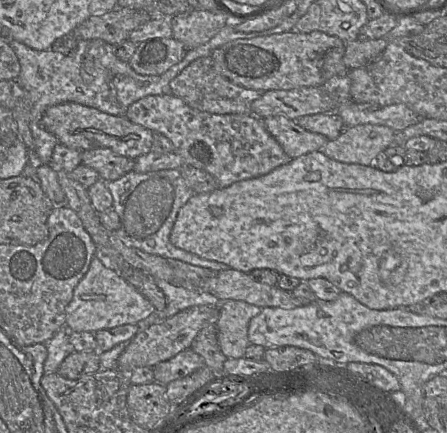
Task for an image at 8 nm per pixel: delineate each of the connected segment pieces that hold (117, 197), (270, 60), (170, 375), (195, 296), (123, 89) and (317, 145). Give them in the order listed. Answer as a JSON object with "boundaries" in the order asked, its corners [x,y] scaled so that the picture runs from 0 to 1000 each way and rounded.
{"boundaries":[[[[403,390],[329,400],[293,395],[264,416],[239,420],[239,432],[251,448],[251,483],[268,506],[268,524],[253,538],[284,568],[369,598],[403,600],[477,626],[519,621],[506,610],[461,600],[396,573],[380,559],[380,540],[396,497],[432,450],[432,439],[414,420]]],[[[635,74],[515,95],[481,113],[470,132],[519,192],[582,212],[720,201],[745,176],[779,173],[770,148],[772,104],[725,74]]],[[[423,804],[349,841],[342,848],[345,880],[374,889],[383,880],[425,866],[454,843],[454,827]]],[[[347,642],[347,654],[371,686],[371,711],[365,718],[345,718],[333,732],[304,748],[311,762],[322,762],[434,707],[490,709],[492,704],[488,688],[470,677],[416,667],[353,642]]],[[[20,92],[47,152],[38,182],[72,233],[67,298],[78,328],[78,356],[98,379],[112,379],[128,319],[92,291],[101,254],[121,242],[166,236],[208,247],[255,268],[280,268],[293,240],[333,219],[383,215],[380,189],[414,157],[407,143],[387,150],[360,173],[315,173],[289,145],[271,141],[257,122],[257,106],[224,92],[181,92],[157,125],[119,115],[76,115],[56,102]]],[[[635,266],[602,268],[588,284],[651,367],[718,349],[736,326],[725,312],[682,300],[662,277]]]]}

